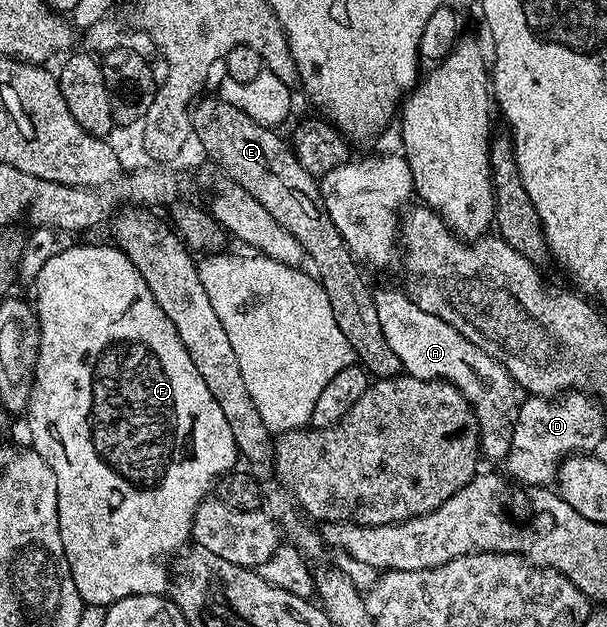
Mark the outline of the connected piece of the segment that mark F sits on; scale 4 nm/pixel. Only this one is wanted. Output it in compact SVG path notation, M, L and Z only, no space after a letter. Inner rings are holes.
M79 243L76 247L64 246L63 251L49 257L33 282L35 299L33 306L39 316L39 342L35 357L35 369L31 380L31 396L25 412L27 431L31 434L30 446L53 469L57 477L57 509L61 545L77 585L77 593L84 604L104 609L125 597L134 595L162 595L169 587L169 567L163 564L163 555L174 556L188 546L191 539L191 522L203 500L212 494L213 484L220 475L227 474L240 458L239 447L235 444L233 429L221 413L221 405L209 393L209 385L201 381L193 357L185 349L173 321L165 317L161 305L149 293L149 285L141 273L129 261L129 257L118 246L106 247L103 243Z

